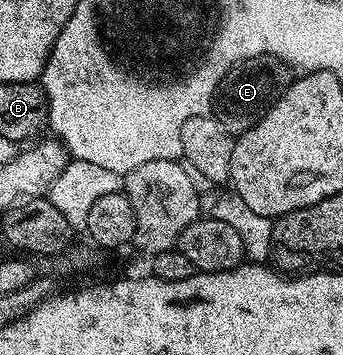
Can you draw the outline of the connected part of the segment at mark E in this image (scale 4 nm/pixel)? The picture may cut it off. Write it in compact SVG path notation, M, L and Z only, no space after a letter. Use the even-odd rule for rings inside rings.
M258 55L247 59L244 63L238 63L236 67L227 70L225 77L215 89L215 96L211 98L210 114L218 123L225 125L231 136L244 135L246 131L253 129L253 125L257 125L257 121L261 121L261 117L265 117L265 113L285 93L291 82L292 68L277 57Z

